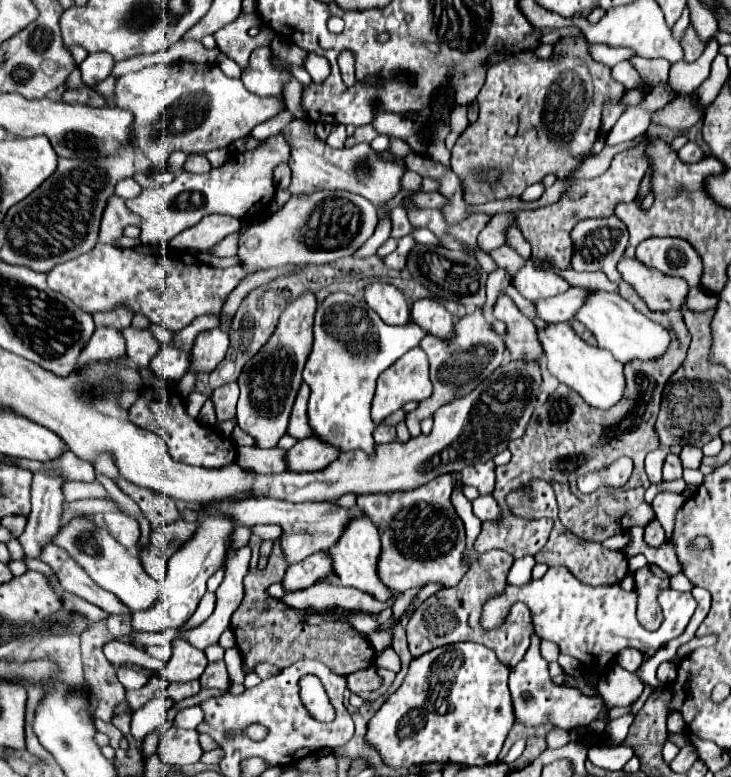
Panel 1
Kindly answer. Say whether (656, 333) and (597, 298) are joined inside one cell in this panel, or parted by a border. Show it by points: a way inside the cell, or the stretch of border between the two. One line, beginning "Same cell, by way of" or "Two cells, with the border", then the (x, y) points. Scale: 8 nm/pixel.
Same cell, by way of (626, 326)

